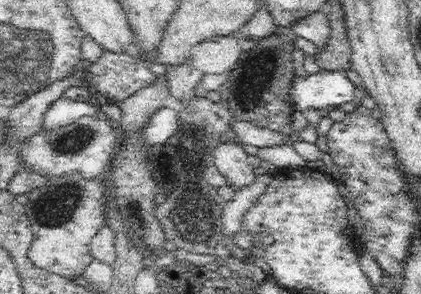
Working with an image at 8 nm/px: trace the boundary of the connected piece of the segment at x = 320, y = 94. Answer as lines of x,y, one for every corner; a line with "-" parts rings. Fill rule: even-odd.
324,70
318,74
301,78
295,76
289,90
289,104
293,110
337,107
351,102
355,96
355,85
341,70

